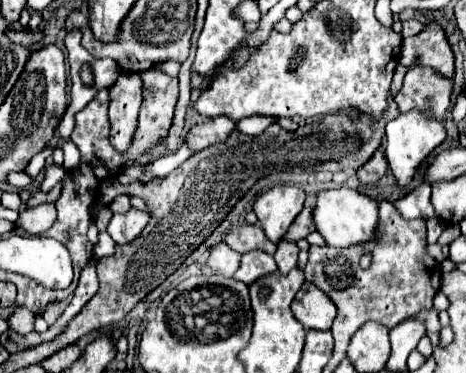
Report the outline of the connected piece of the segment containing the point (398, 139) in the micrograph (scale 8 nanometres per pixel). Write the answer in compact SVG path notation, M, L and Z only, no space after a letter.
M412 109L408 113L400 113L396 119L392 119L386 125L386 159L388 159L388 167L394 175L394 181L404 187L412 181L418 165L430 155L430 151L434 151L442 141L446 139L446 129L444 123L432 117L426 117L422 111Z

